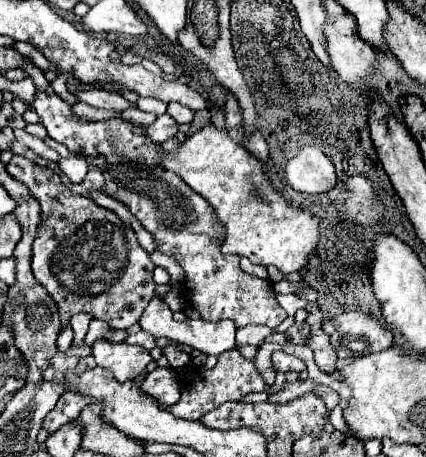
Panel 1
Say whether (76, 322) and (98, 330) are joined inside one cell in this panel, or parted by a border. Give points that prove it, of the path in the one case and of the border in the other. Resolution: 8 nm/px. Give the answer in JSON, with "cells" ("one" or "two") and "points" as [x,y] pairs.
{"cells":"two","points":[[85,342],[86,334],[88,333],[88,328],[90,327],[90,322],[93,319]]}

